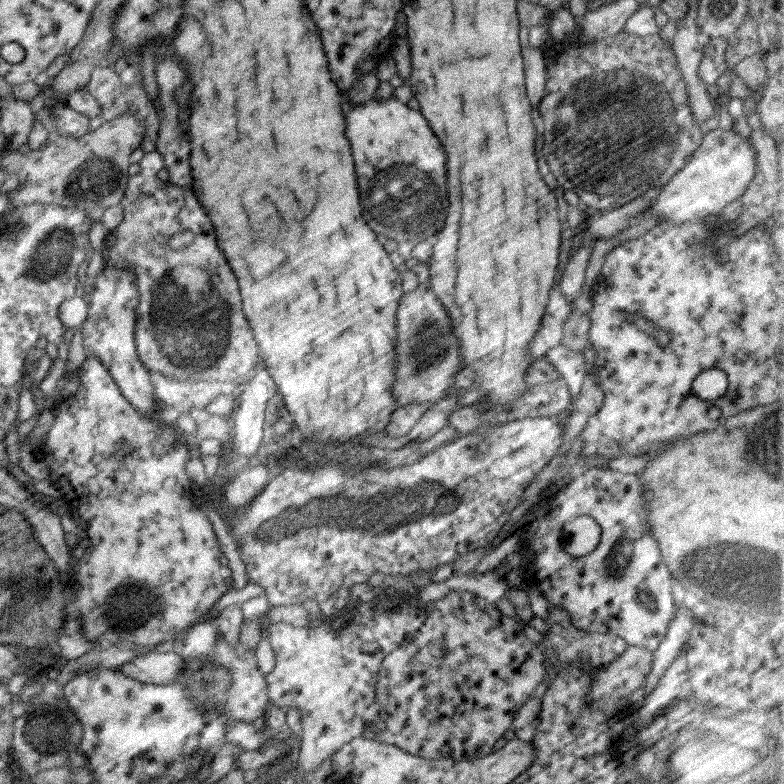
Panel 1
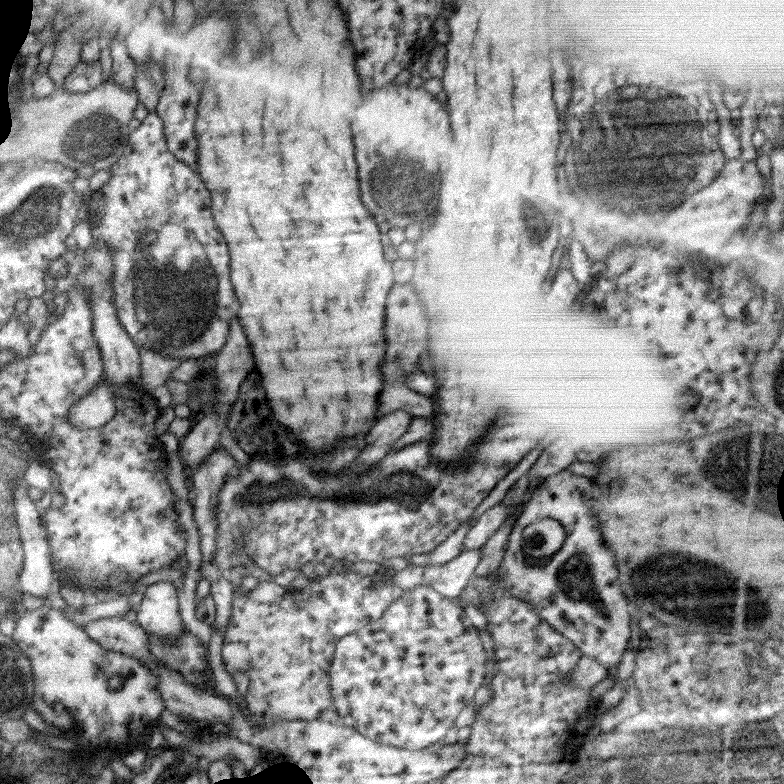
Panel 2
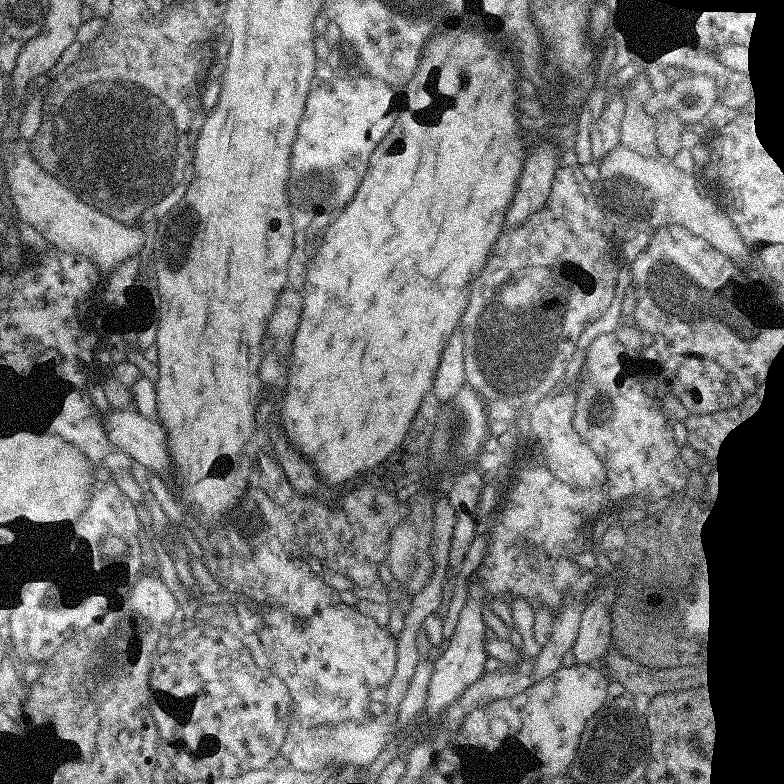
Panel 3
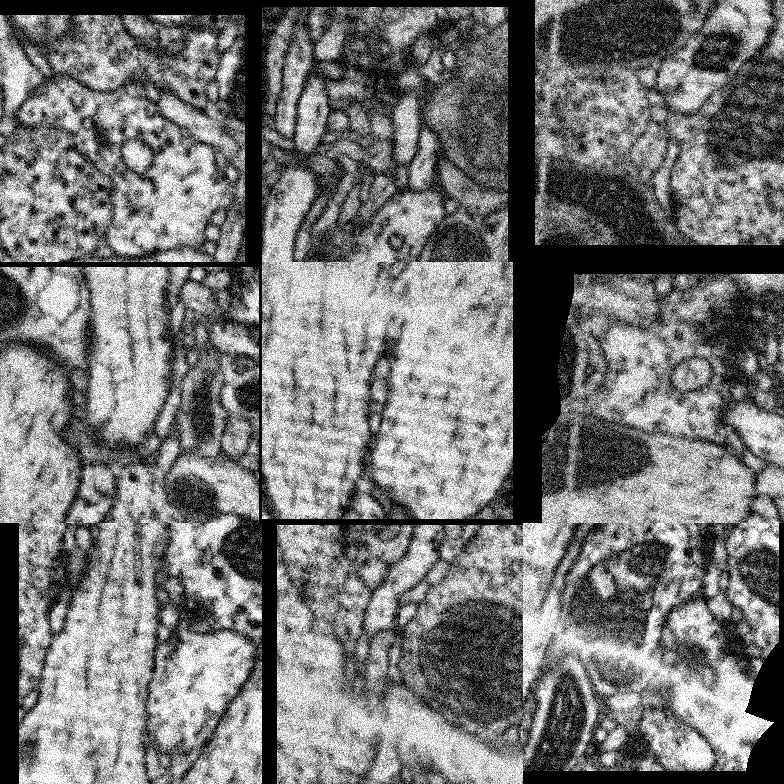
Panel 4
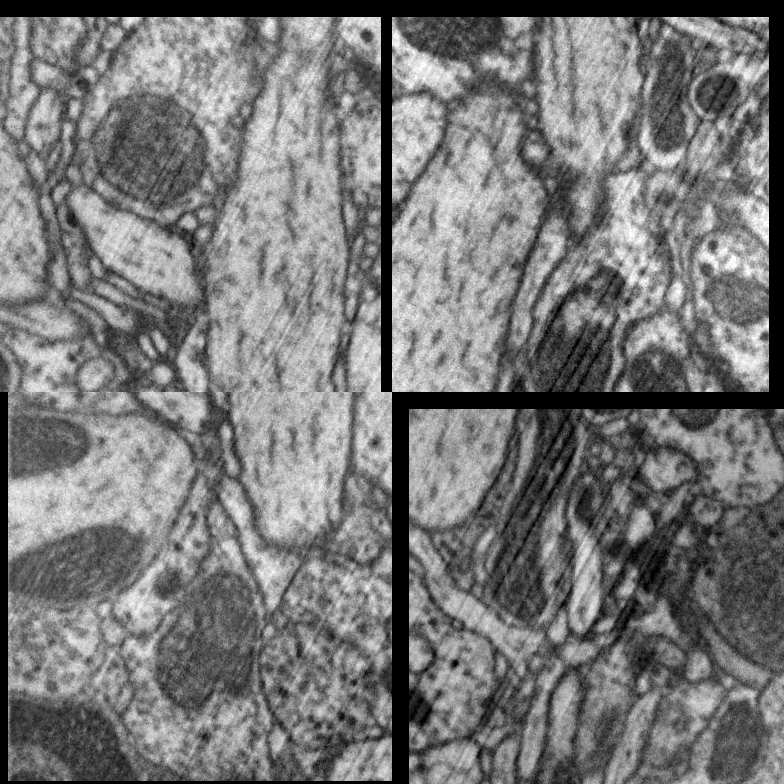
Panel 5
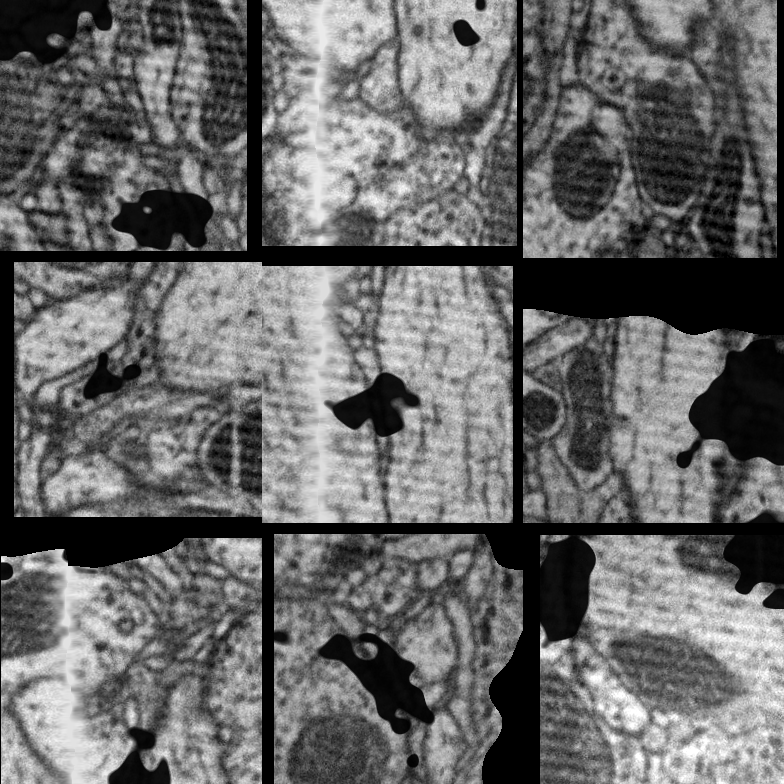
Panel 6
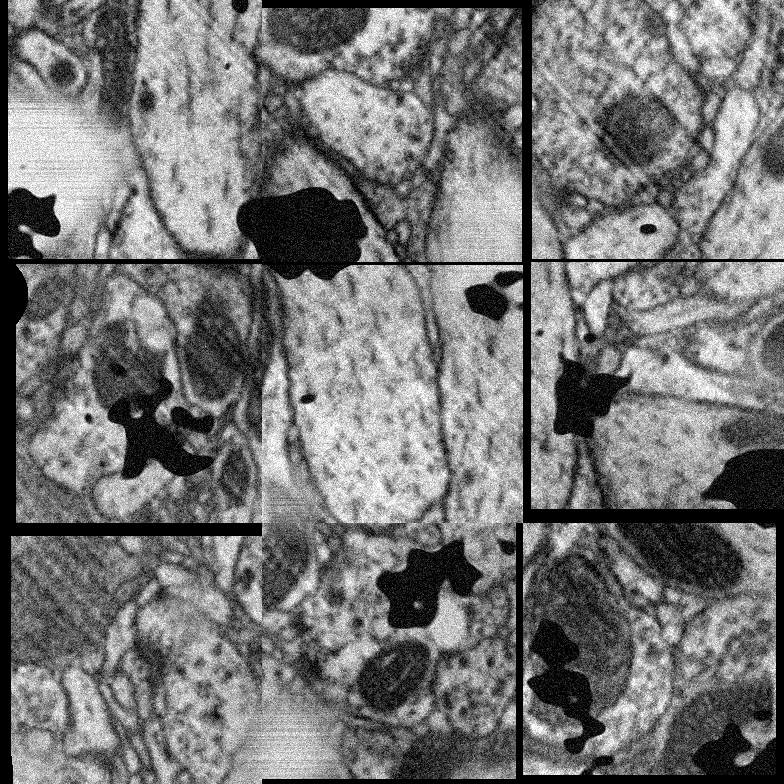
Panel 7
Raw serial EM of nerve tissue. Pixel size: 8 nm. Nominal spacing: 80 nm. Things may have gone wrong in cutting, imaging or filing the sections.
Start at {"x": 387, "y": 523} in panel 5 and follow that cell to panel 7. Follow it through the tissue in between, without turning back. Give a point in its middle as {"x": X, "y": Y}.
{"x": 417, "y": 526}

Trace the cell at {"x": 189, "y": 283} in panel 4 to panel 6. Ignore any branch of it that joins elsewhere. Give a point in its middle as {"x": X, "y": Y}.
{"x": 557, "y": 343}

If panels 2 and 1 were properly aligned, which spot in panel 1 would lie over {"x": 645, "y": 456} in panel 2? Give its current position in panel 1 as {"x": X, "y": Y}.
{"x": 675, "y": 444}

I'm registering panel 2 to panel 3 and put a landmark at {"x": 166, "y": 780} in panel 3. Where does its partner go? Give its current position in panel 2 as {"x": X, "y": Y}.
{"x": 447, "y": 756}

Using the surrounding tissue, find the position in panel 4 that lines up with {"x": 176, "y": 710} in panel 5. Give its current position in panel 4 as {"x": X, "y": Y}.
{"x": 713, "y": 181}

